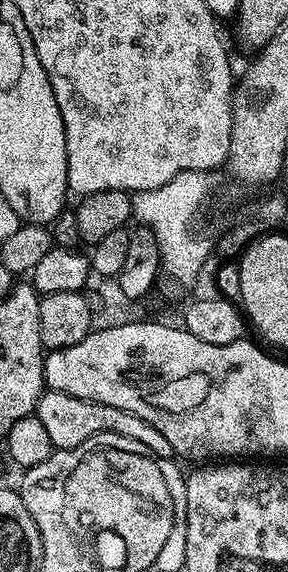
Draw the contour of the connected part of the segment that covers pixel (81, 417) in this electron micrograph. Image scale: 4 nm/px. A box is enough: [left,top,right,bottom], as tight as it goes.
[36,390,175,459]

